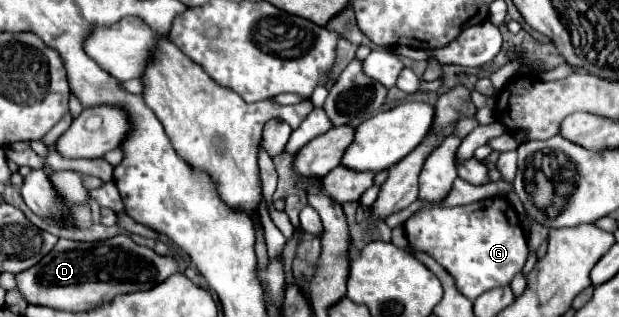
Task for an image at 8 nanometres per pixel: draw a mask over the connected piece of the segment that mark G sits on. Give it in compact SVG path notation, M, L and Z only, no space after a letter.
M454 136L447 137L438 149L430 153L420 173L420 191L418 199L426 205L418 209L406 223L406 237L412 247L422 249L436 257L440 265L456 279L458 291L474 301L482 293L506 287L512 279L522 271L528 259L528 241L524 237L520 217L512 209L512 205L496 195L470 205L446 207L442 201L452 189L456 175L454 158L462 139Z

